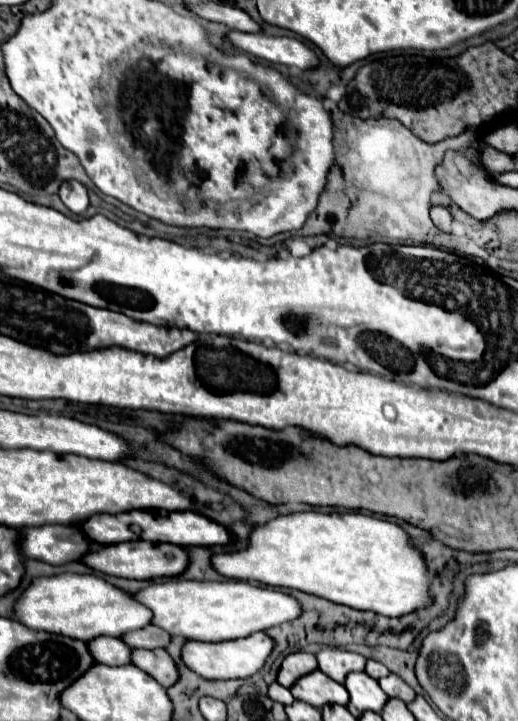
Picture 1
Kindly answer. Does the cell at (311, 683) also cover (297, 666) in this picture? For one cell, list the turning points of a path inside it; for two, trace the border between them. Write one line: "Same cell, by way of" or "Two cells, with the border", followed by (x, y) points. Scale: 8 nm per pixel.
Two cells, with the border (290, 689), (300, 678), (302, 678), (302, 676), (306, 676), (306, 674), (310, 674), (310, 672), (315, 672), (317, 669), (319, 669)

